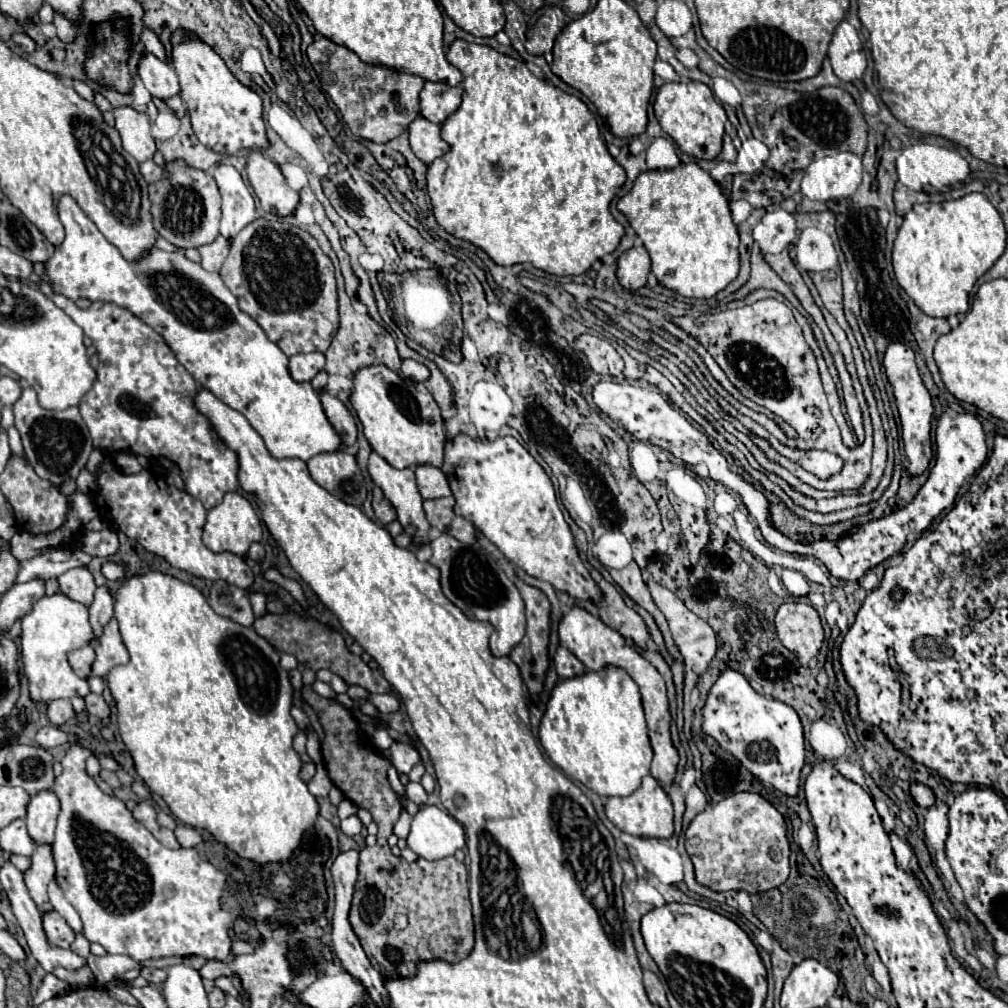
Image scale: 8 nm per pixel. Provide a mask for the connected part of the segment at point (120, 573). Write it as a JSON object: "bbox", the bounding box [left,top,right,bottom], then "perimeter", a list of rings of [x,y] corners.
{"bbox":[102,561,126,581],"perimeter":[[[104,561],[102,563],[102,573],[106,579],[110,581],[122,581],[126,571],[124,571],[124,565],[120,561]]]}

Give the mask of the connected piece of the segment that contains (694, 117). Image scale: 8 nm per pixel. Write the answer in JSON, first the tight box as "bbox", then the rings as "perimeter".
{"bbox":[654,81,726,159],"perimeter":[[[698,81],[664,83],[656,93],[654,113],[662,129],[676,141],[676,145],[684,153],[696,159],[716,159],[720,155],[726,113],[722,109],[722,103],[714,97],[712,89],[706,87],[704,83],[698,83]]]}

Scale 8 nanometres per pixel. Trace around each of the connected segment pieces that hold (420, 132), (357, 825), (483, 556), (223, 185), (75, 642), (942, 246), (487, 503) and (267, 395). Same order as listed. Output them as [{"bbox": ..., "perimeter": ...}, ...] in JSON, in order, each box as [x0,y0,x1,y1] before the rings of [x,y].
[{"bbox":[408,115,450,165],"perimeter":[[[420,115],[410,123],[408,133],[410,133],[410,145],[414,155],[426,165],[430,165],[434,159],[442,157],[450,149],[450,145],[440,137],[440,125]]]},{"bbox":[340,815,362,837],"perimeter":[[[350,815],[348,819],[344,819],[342,821],[342,825],[340,825],[340,829],[342,829],[342,833],[344,835],[348,835],[348,837],[354,837],[354,835],[358,835],[360,831],[362,831],[362,821],[356,817],[356,815]]]},{"bbox":[430,533,526,655],"perimeter":[[[442,533],[432,543],[432,557],[430,563],[440,569],[442,577],[442,591],[444,595],[460,607],[470,619],[476,621],[490,621],[494,625],[494,633],[490,637],[490,651],[494,655],[508,655],[514,645],[520,643],[526,629],[526,615],[524,615],[524,601],[512,583],[512,579],[498,567],[492,555],[488,555],[478,545],[470,547],[456,541],[452,535]]]},{"bbox":[214,165,256,241],"perimeter":[[[218,165],[214,179],[222,195],[222,225],[220,235],[232,241],[240,229],[244,229],[256,215],[254,199],[242,181],[240,173],[232,165]]]},{"bbox":[22,593,92,701],"perimeter":[[[64,593],[44,595],[32,611],[22,619],[22,663],[24,673],[30,681],[30,695],[34,701],[54,701],[54,699],[72,699],[86,697],[90,693],[88,681],[76,677],[68,665],[68,653],[90,645],[92,625],[88,621],[88,607],[72,601]]]},{"bbox":[892,193,1006,317],"perimeter":[[[982,193],[942,203],[914,205],[898,231],[892,265],[898,285],[930,317],[964,315],[970,307],[968,291],[1000,259],[1006,229],[1000,213]]]},{"bbox":[442,435,600,601],"perimeter":[[[458,435],[446,443],[442,471],[456,499],[454,511],[472,521],[514,565],[578,601],[596,601],[600,589],[578,555],[552,481],[514,437],[472,441],[468,435]]]},{"bbox":[46,195,342,461],"perimeter":[[[70,195],[60,197],[58,215],[66,229],[66,239],[46,261],[46,273],[56,293],[62,293],[72,301],[78,297],[86,297],[90,301],[112,301],[138,315],[144,323],[148,323],[164,337],[176,359],[186,367],[186,371],[196,379],[200,387],[210,389],[222,403],[236,409],[248,419],[248,423],[264,439],[266,449],[272,457],[298,457],[302,461],[308,461],[318,453],[334,453],[342,449],[340,435],[332,429],[314,387],[310,383],[298,383],[290,377],[288,357],[264,335],[262,327],[252,317],[238,309],[236,297],[228,291],[218,273],[210,273],[202,269],[202,265],[192,263],[184,257],[184,251],[166,253],[156,247],[148,251],[146,257],[138,263],[126,261],[120,251],[110,241],[106,241],[106,237]]]}]

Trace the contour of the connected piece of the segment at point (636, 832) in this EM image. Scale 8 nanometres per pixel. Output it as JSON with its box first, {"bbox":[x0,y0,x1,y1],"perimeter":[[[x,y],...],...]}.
{"bbox":[606,775,674,839],"perimeter":[[[652,775],[642,779],[642,785],[630,797],[610,797],[606,801],[606,817],[624,833],[634,837],[656,837],[656,839],[670,839],[674,835],[674,811],[668,793],[662,791],[658,781]]]}

